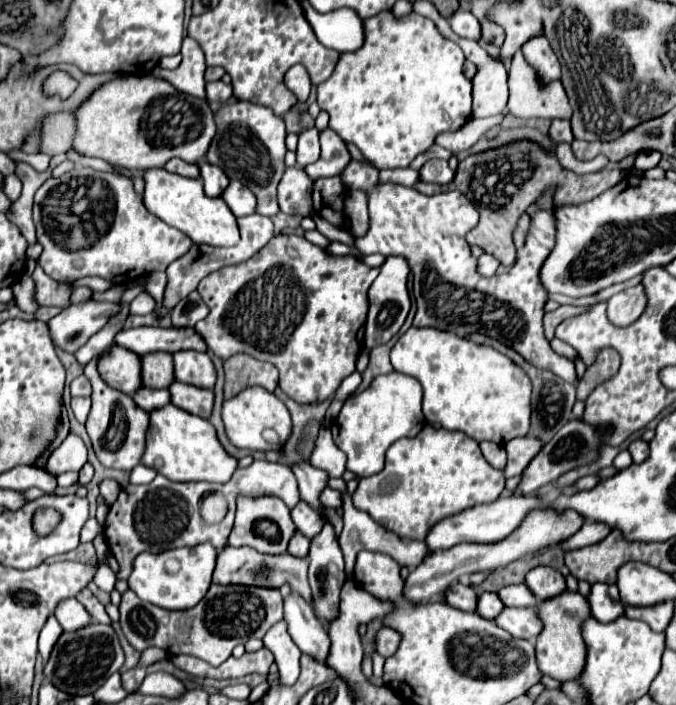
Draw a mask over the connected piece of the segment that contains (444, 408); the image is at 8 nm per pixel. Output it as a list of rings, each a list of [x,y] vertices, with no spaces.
[[[410,327],[392,347],[390,361],[398,373],[414,377],[424,391],[422,409],[426,415],[426,421],[434,423],[434,419],[444,429],[456,429],[466,433],[468,437],[480,441],[494,441],[504,445],[506,441],[514,437],[524,437],[530,427],[530,379],[526,373],[514,365],[506,355],[500,355],[498,351],[482,345],[474,345],[468,339],[460,339],[454,333],[438,331],[432,327]]]

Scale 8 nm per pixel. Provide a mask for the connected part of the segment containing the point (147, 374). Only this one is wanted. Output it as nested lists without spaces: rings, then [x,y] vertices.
[[[152,353],[142,357],[144,387],[168,389],[174,383],[174,359],[170,353]]]

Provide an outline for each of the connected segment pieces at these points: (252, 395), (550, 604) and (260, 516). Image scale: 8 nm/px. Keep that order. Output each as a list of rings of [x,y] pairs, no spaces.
[[[260,387],[244,389],[234,399],[224,401],[222,419],[224,419],[226,435],[230,437],[230,441],[236,447],[244,447],[244,449],[252,449],[252,451],[280,449],[286,443],[290,429],[292,429],[292,421],[290,421],[290,413],[288,413],[286,405],[274,393],[260,389]]]
[[[564,591],[562,595],[544,601],[538,609],[538,615],[544,623],[544,629],[536,641],[540,671],[562,683],[576,681],[576,675],[582,675],[582,667],[586,667],[586,643],[582,643],[582,623],[592,617],[586,597],[582,597],[580,593]]]
[[[240,497],[238,499],[238,511],[236,511],[236,523],[230,533],[228,545],[232,547],[242,547],[248,545],[260,553],[270,553],[270,555],[282,555],[288,549],[290,539],[296,535],[296,525],[290,519],[290,509],[282,499],[278,497],[260,497],[260,499],[248,499]]]

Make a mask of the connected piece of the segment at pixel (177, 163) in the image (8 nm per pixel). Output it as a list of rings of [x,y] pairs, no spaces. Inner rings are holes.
[[[170,159],[166,165],[164,165],[166,171],[172,171],[172,173],[178,173],[178,175],[184,175],[184,177],[194,177],[198,179],[198,163],[186,163],[182,159]]]

